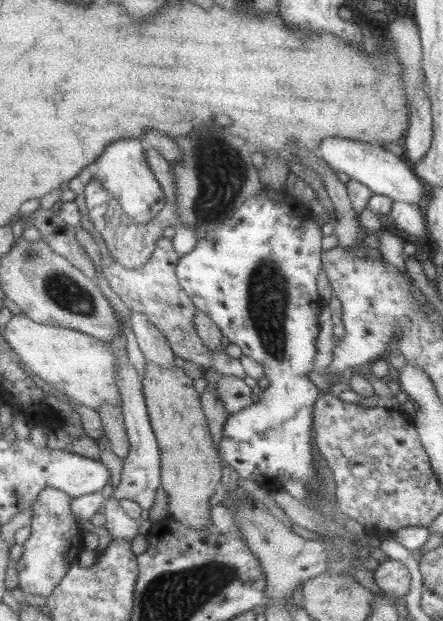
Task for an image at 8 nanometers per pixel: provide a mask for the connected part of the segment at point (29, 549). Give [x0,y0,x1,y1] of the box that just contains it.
[17,487,85,598]

